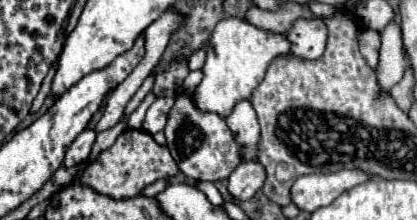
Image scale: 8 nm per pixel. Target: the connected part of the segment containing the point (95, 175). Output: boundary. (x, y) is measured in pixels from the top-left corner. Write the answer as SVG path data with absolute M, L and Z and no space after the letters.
M126 129L114 145L98 155L96 161L92 161L80 181L84 185L90 185L102 195L110 195L114 199L126 199L126 197L136 197L146 185L158 181L158 179L170 179L178 173L178 165L174 163L170 151L164 145L158 145L154 137L148 131L142 129Z

